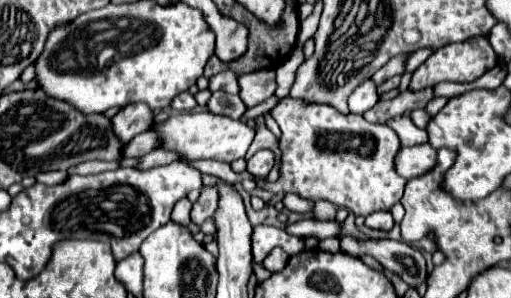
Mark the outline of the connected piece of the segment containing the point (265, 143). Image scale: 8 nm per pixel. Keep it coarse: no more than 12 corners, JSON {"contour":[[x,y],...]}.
{"contour":[[258,117],[258,131],[245,155],[247,161],[260,149],[272,149],[276,155],[278,141]]}

